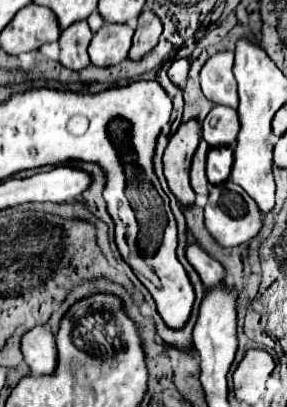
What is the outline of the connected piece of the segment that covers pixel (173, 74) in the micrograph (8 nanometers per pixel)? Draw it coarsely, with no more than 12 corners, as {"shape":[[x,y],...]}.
{"shape":[[173,61],[169,79],[179,87],[187,81],[189,61]]}

